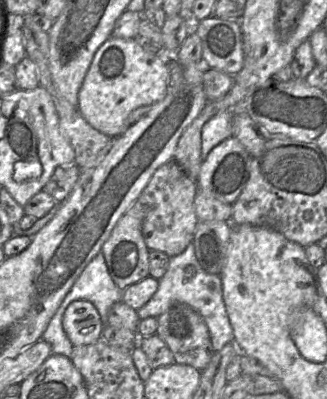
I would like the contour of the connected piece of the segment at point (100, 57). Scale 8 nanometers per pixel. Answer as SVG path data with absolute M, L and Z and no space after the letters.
M110 37L96 51L78 93L78 110L85 120L96 130L117 137L128 127L130 114L141 106L147 106L163 100L168 92L169 69L164 58L146 52L137 39Z

